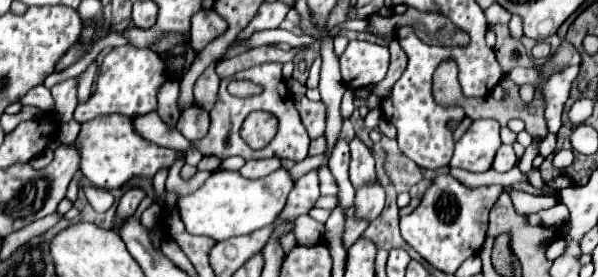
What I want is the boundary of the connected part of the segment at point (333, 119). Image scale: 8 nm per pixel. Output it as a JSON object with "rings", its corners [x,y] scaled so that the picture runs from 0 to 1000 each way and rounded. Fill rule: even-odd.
{"rings":[[[537,116],[540,152],[537,152],[537,209],[540,209],[540,245],[537,245],[537,296],[533,296],[533,332],[537,361],[547,375],[547,549],[564,513],[564,484],[570,469],[570,412],[567,412],[567,375],[570,347],[577,339],[580,310],[570,282],[567,260],[567,217],[557,195],[557,137],[547,137],[543,116]]]}

